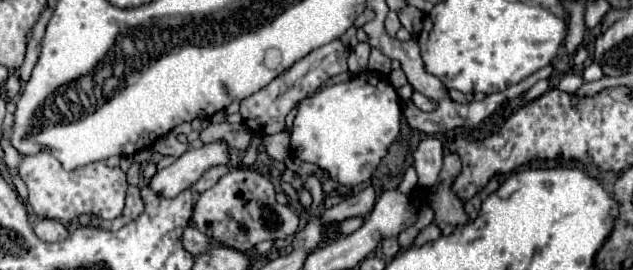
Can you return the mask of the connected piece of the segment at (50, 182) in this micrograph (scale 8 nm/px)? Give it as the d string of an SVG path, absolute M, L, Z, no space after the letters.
M43 150L37 156L21 158L19 176L27 184L31 208L41 218L51 218L69 224L73 218L79 218L81 214L93 214L103 220L113 220L121 216L125 206L125 192L127 192L125 174L121 172L121 168L105 166L105 162L89 164L85 168L67 172L61 168L57 158L53 158L49 152Z

